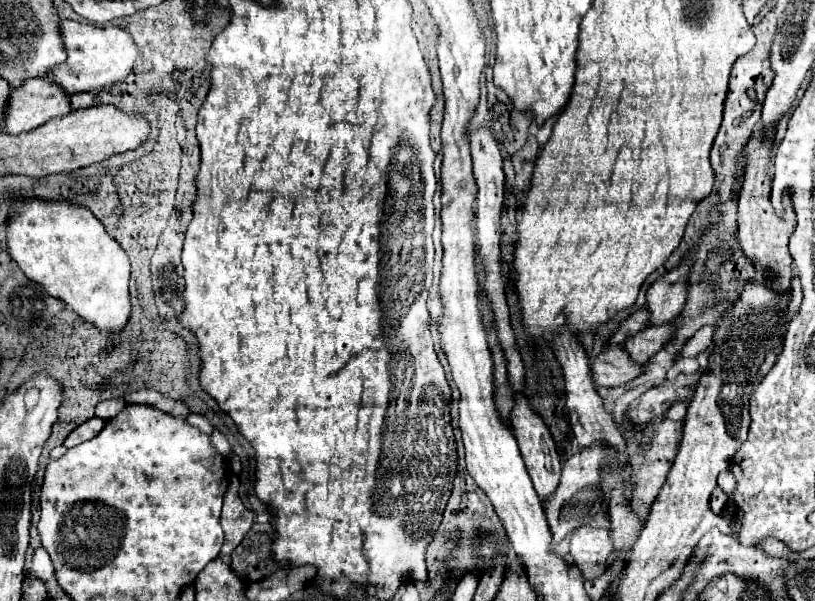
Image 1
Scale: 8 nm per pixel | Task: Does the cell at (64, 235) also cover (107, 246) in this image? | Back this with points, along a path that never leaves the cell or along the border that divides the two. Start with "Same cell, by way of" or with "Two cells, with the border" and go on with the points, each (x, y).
Same cell, by way of (86, 233)

